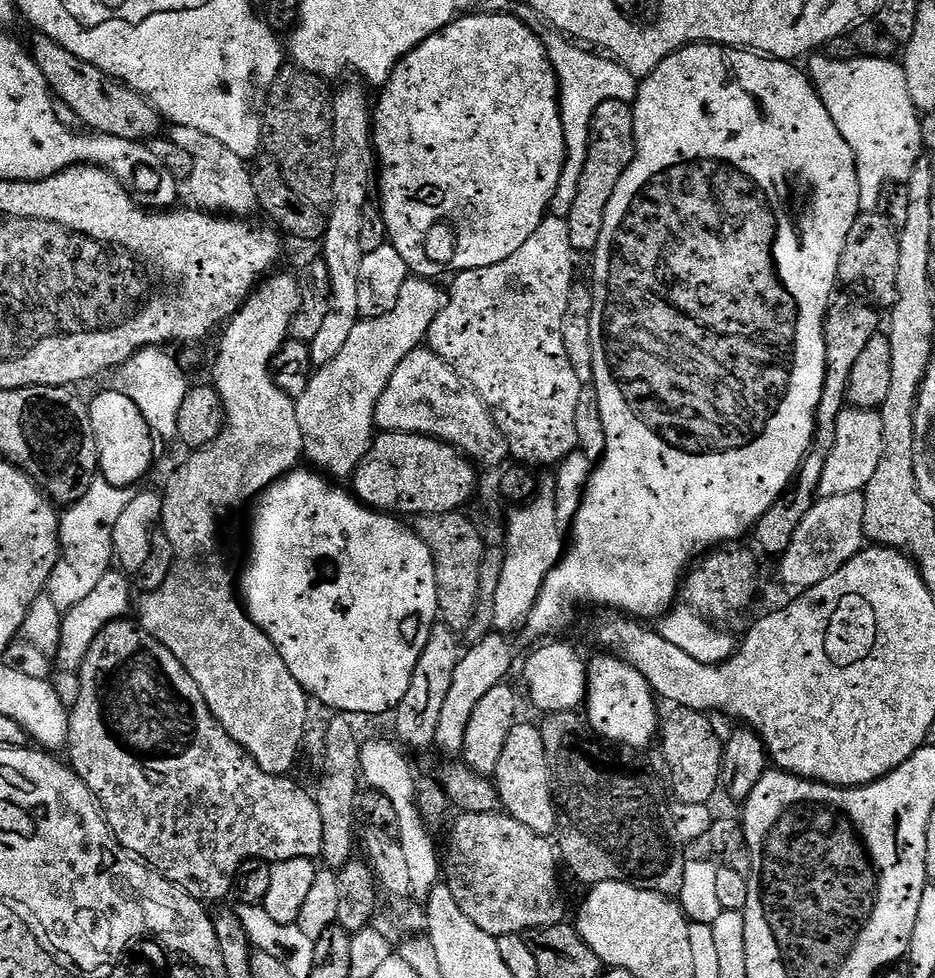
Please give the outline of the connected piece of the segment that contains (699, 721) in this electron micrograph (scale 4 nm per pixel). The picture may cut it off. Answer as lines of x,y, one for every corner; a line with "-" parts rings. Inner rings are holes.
679,708
662,720
662,749
670,766
668,780
673,797
682,803
711,805
712,795
720,788
720,767
724,745
709,717
692,708

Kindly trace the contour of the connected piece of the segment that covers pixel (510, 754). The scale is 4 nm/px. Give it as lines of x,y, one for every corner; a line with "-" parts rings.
533,724
512,725
509,737
502,749
494,773
496,793
500,795
500,808
522,826
534,830
534,834
551,837
556,831
556,805
550,790
550,770
546,766
546,750
542,746
542,734

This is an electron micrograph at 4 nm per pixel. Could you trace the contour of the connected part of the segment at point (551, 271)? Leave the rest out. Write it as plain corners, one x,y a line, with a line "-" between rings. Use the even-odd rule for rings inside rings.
563,34
551,35
545,35
543,42
548,52
548,61
556,71
556,83
560,85
560,117
566,138
564,169
562,178
558,178
558,190
554,190
551,214
544,217
538,230
534,230
530,238
526,238
522,250
514,250
510,258
494,266
466,270
453,279
456,281
453,282
452,289
447,289
446,303
430,326
426,344
459,374
467,387
480,395
480,400
487,406
500,435
508,441
508,451
513,461
523,462
525,465
556,466
578,448
575,414
582,389
578,374
574,374
574,366
570,366
570,358
566,358
566,346
562,346
562,318
566,318
566,302
570,302
570,290
574,283
572,275
576,272
577,260
572,251
567,218
570,210
574,210
574,197
578,195
582,166
586,166
586,154
590,146
590,122
594,118
594,110
598,110
602,102
611,100
632,104
636,98
638,80
607,55
597,54

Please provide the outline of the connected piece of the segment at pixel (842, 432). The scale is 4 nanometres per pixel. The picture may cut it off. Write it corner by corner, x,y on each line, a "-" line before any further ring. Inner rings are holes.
845,406
842,414
838,414
838,430
834,438
834,450
828,452
826,470
822,472
819,495
863,493
868,487
870,478
874,478
874,470
878,470
878,462
882,462
884,449
884,427
879,411
871,408
853,408

